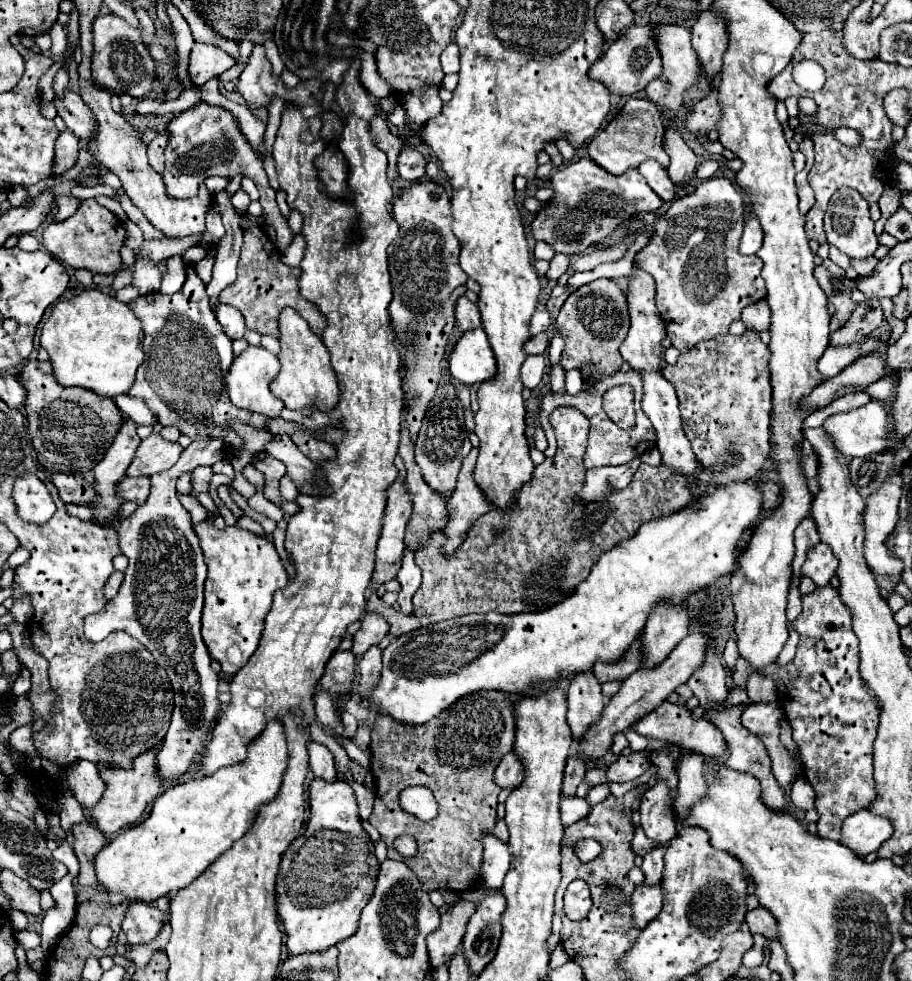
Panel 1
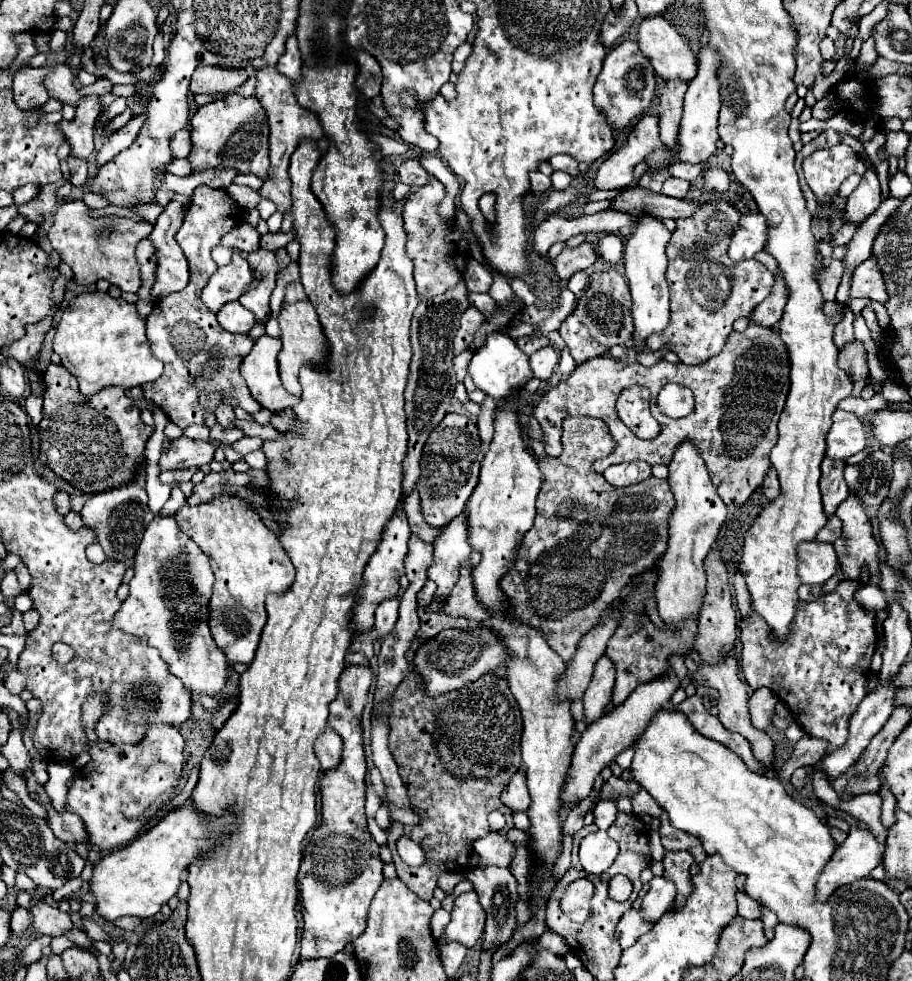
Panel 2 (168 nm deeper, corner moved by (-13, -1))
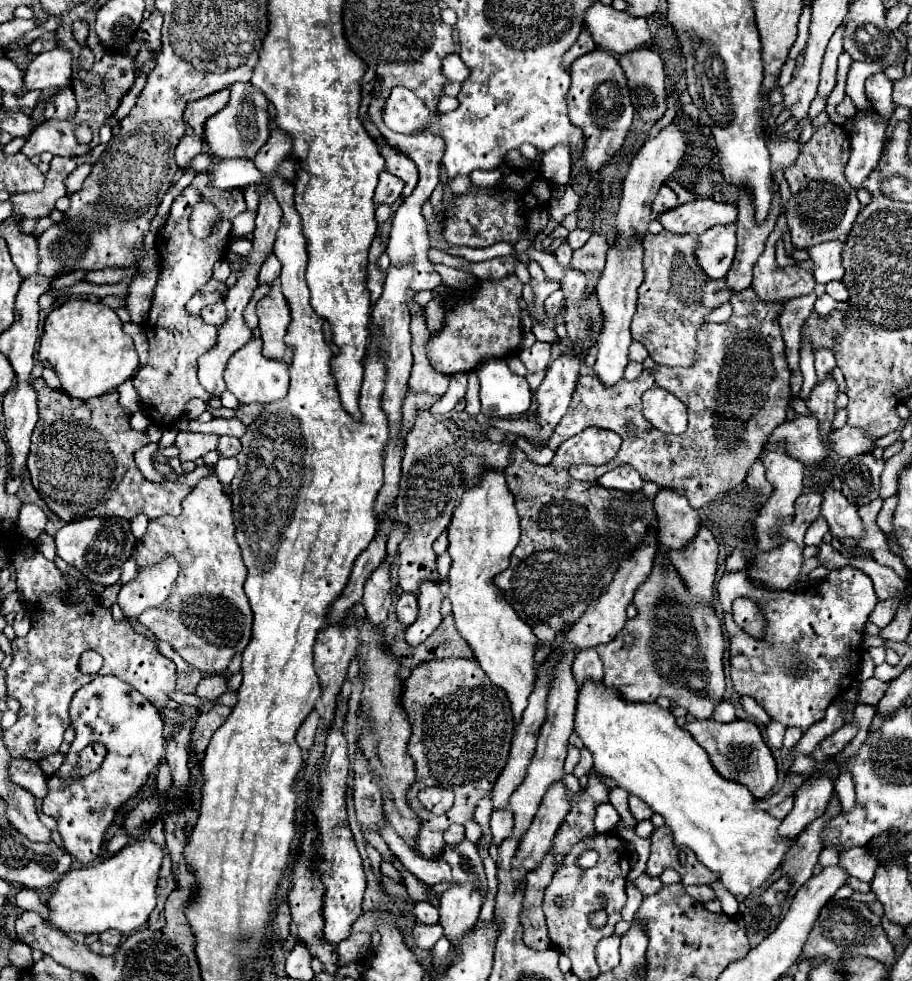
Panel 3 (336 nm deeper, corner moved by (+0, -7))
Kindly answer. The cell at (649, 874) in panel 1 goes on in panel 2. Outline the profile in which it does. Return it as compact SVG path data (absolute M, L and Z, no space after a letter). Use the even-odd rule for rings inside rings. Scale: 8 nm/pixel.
M655 877L649 885L651 887L643 897L641 911L643 911L645 921L655 923L673 905L677 889L673 887L673 881L665 879L665 877Z

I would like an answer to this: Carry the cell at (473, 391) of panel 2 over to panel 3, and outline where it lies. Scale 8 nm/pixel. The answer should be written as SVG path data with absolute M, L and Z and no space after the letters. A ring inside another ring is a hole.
M458 373L450 377L450 389L438 399L436 405L432 405L430 413L432 415L444 415L454 409L454 405L464 397L466 393L466 373Z

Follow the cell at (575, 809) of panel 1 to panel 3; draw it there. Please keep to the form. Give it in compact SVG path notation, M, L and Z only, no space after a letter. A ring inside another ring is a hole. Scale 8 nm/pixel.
M604 803L604 805L596 807L596 817L594 817L596 833L612 831L618 821L620 821L620 815L618 815L618 811L610 803Z

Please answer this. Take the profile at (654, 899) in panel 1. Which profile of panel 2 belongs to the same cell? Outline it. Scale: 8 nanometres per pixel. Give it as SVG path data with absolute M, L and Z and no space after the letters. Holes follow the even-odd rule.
M631 907L629 911L625 911L625 915L621 917L621 921L617 925L619 945L623 949L631 947L643 933L649 931L649 927L653 927L653 923L645 923L645 919L641 919L641 909Z

